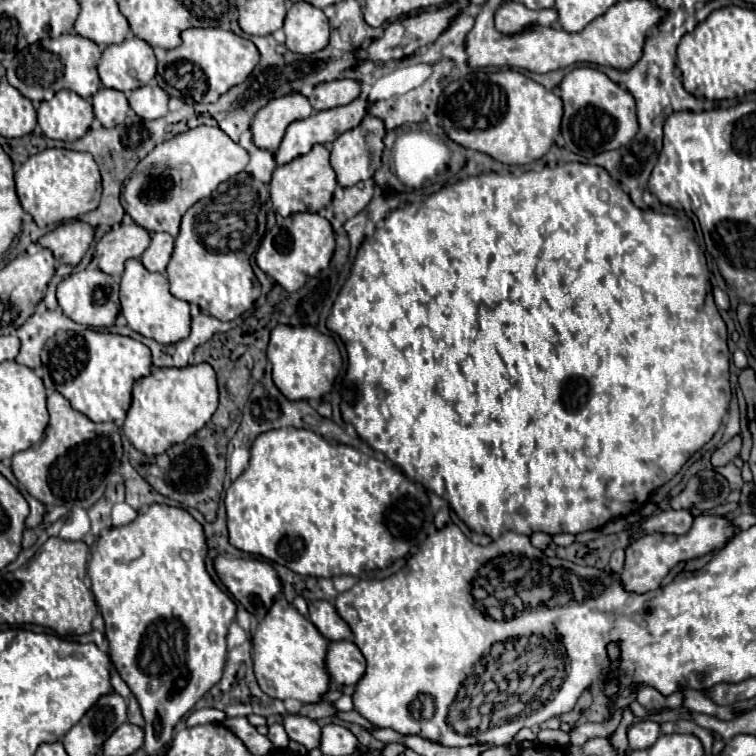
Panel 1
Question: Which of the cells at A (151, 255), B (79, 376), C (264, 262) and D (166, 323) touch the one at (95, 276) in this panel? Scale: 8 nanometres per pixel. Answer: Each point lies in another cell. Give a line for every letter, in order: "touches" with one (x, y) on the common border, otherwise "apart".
A: apart
B: touches (92, 328)
C: apart
D: touches (119, 296)

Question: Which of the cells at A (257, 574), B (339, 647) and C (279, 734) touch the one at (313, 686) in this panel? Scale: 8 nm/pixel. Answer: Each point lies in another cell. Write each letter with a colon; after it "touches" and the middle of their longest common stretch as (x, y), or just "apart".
A: touches (268, 608)
B: touches (324, 662)
C: apart

